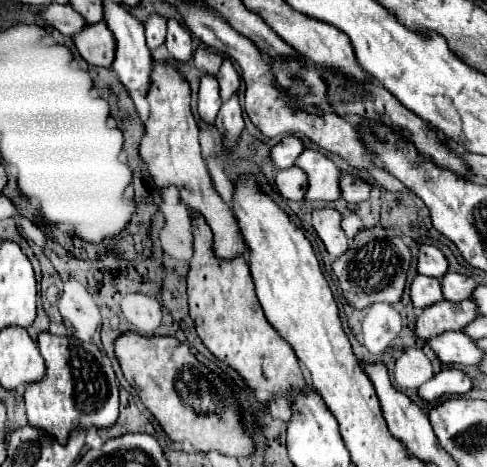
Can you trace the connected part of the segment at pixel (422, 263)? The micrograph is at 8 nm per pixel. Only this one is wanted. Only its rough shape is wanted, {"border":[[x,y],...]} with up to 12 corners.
{"border":[[420,244],[416,270],[442,278],[448,260],[436,246]]}

